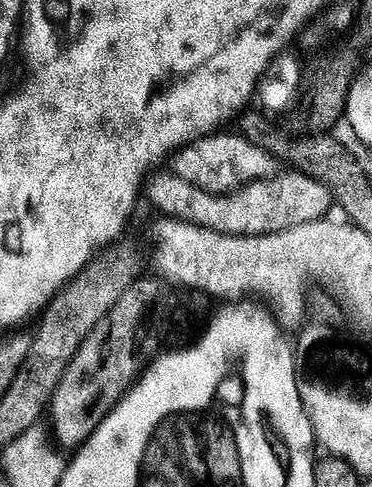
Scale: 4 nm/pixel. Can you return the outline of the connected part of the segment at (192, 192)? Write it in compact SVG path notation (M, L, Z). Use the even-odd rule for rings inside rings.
M171 170L159 172L147 181L146 200L148 196L161 217L196 224L227 236L281 234L304 223L325 219L329 215L327 212L334 208L332 194L326 190L326 186L295 170L288 170L285 176L277 174L269 180L259 180L244 188L237 188L235 192L226 193L207 192L186 178L178 178L178 174Z

